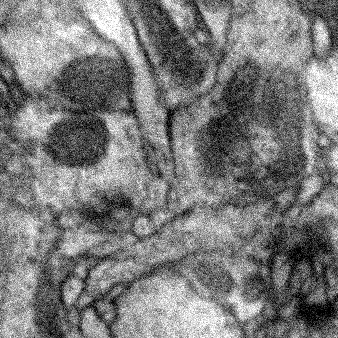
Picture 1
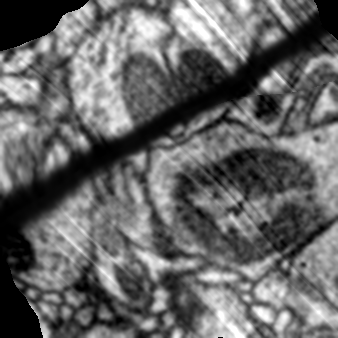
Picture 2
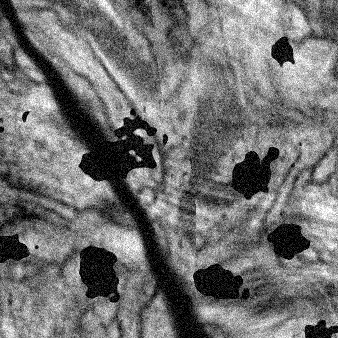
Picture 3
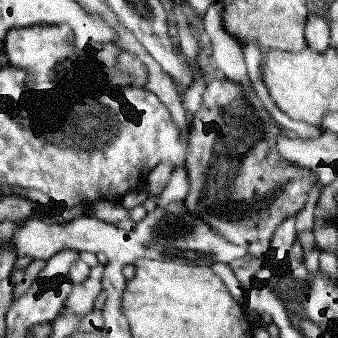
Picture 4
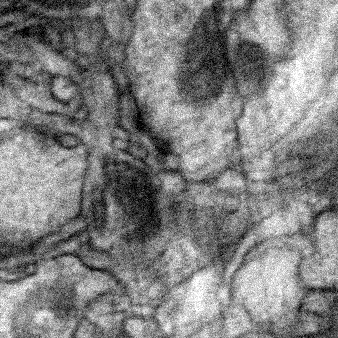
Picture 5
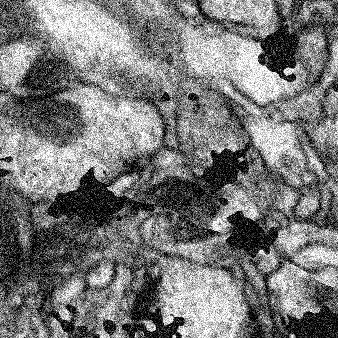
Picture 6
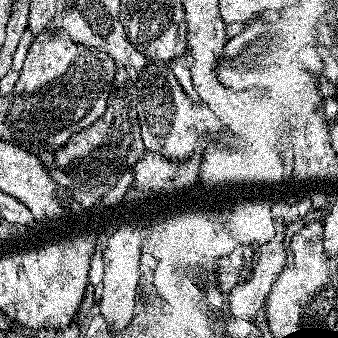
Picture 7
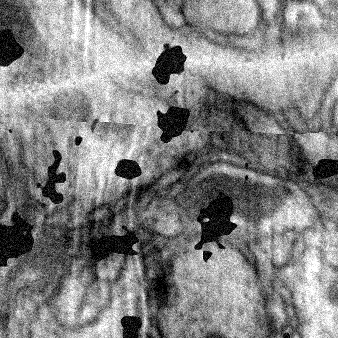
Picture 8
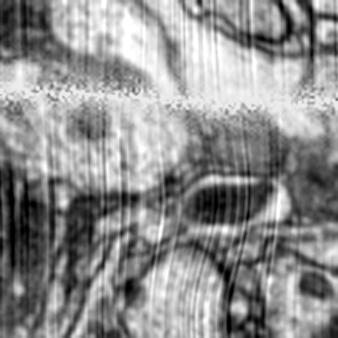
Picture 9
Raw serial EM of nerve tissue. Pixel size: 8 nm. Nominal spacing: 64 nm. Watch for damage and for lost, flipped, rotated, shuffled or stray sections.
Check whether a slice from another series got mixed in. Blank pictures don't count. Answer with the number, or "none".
7

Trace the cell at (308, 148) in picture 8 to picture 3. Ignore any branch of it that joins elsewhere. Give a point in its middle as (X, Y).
(314, 134)

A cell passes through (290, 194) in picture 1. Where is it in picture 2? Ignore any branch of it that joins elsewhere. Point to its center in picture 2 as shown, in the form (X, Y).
(157, 268)

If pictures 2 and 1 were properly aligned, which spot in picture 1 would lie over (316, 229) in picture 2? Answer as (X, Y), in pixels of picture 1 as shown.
(297, 94)

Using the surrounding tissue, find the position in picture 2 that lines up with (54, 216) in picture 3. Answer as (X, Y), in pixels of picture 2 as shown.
(59, 104)

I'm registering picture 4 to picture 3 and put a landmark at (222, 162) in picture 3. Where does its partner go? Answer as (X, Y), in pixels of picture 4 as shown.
(243, 168)

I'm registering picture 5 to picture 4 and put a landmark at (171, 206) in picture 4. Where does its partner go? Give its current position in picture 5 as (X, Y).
(153, 179)

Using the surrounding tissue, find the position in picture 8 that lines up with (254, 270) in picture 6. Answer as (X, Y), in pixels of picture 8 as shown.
(265, 257)

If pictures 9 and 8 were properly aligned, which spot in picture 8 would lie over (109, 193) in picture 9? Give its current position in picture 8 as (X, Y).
(120, 191)

